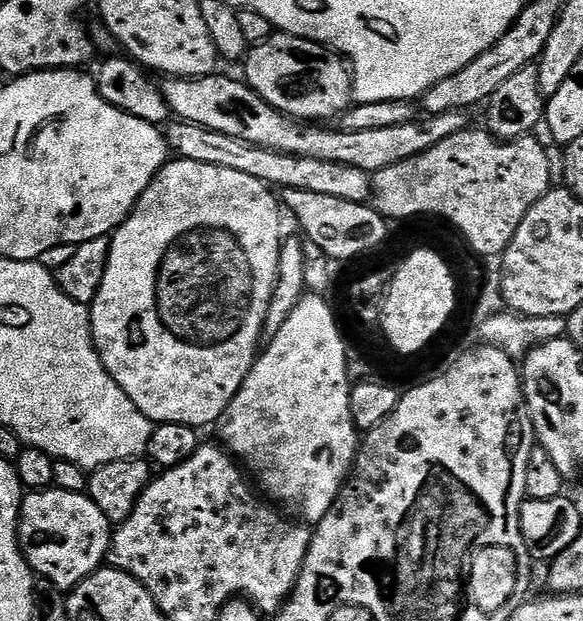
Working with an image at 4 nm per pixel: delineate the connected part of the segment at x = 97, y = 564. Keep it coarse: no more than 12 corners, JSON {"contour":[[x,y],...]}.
{"contour":[[27,492],[18,546],[75,589],[103,568],[111,521],[86,493]]}

